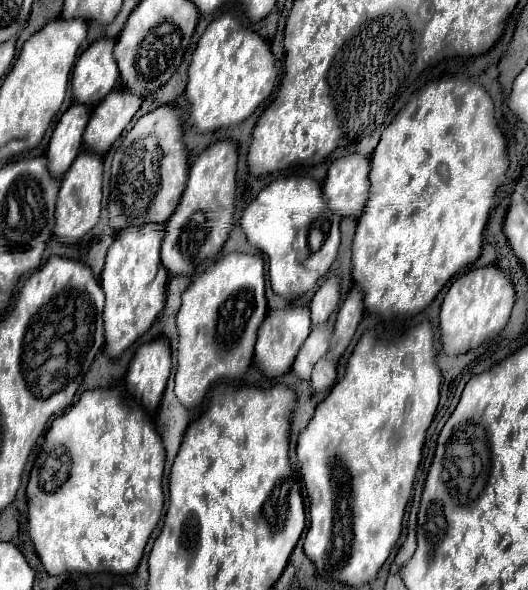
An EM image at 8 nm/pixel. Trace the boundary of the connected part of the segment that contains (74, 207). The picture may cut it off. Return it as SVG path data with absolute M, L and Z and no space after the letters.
M83 151L79 157L73 161L71 169L65 173L59 199L57 199L57 223L55 223L55 237L65 239L65 241L79 241L87 231L91 231L97 221L99 221L99 211L101 211L101 179L103 179L103 163L101 157Z

